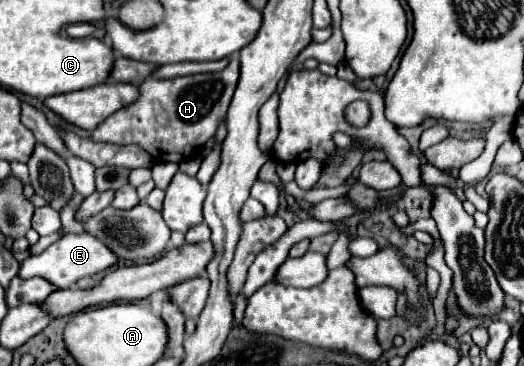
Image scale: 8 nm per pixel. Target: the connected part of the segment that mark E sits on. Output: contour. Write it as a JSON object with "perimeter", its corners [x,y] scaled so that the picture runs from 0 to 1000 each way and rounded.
{"perimeter":[[[155,637],[155,642],[120,642],[109,664],[94,669],[82,691],[63,697],[55,708],[48,708],[40,719],[40,740],[36,757],[40,762],[59,762],[59,757],[78,757],[97,768],[105,784],[124,790],[135,784],[139,773],[147,773],[158,757],[174,757],[185,751],[193,740],[200,740],[204,730],[212,730],[223,713],[223,702],[208,686],[208,675],[197,675],[197,664],[189,653],[181,653],[170,637]]]}

